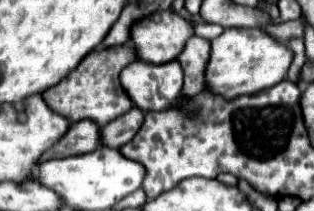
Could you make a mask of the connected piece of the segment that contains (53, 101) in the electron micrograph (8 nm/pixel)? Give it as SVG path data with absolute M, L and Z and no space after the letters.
M112 46L112 48L100 48L100 50L92 50L66 78L62 78L62 82L58 82L58 86L52 86L50 90L46 90L44 98L46 104L70 118L70 122L78 122L78 120L94 120L100 126L106 126L108 122L112 122L114 118L126 114L130 108L134 108L130 96L126 94L126 90L120 84L120 72L130 64L136 62L136 50L132 46Z

